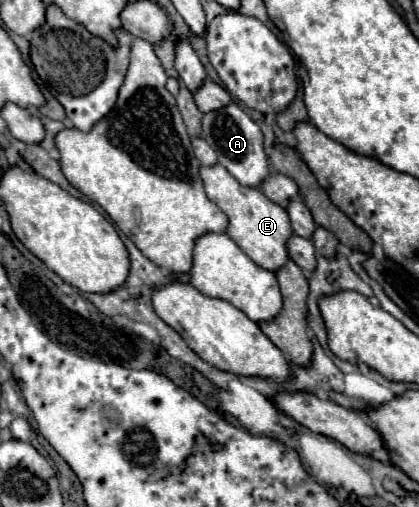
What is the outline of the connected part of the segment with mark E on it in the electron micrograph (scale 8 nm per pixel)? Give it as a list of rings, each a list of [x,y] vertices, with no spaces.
[[[200,166],[200,180],[204,182],[206,196],[228,216],[226,234],[240,246],[240,250],[252,258],[258,266],[276,272],[286,260],[286,240],[292,236],[292,226],[286,210],[276,202],[268,200],[258,188],[240,186],[224,166]]]

